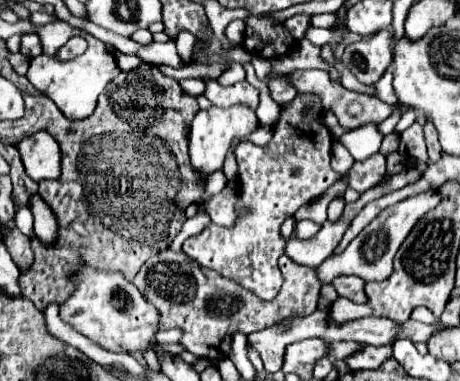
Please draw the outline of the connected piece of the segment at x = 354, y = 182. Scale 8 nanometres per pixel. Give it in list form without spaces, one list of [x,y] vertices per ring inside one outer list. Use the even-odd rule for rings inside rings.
[[[296,95],[294,101],[280,105],[280,117],[274,125],[272,141],[264,147],[242,143],[234,153],[238,165],[241,197],[238,199],[238,221],[232,227],[209,225],[200,233],[184,241],[182,251],[224,277],[236,279],[260,299],[274,299],[284,283],[278,269],[278,257],[284,255],[286,241],[280,237],[280,225],[286,217],[294,215],[302,205],[320,197],[334,181],[346,179],[346,185],[358,193],[374,187],[384,171],[386,157],[376,153],[366,161],[356,161],[344,175],[334,173],[330,167],[332,135],[322,123],[322,101],[318,95]],[[242,267],[242,273],[238,271]]]

